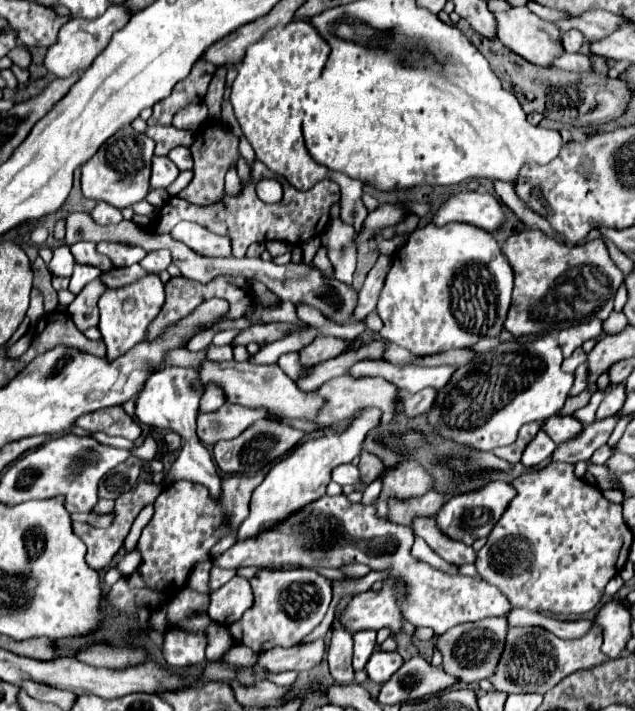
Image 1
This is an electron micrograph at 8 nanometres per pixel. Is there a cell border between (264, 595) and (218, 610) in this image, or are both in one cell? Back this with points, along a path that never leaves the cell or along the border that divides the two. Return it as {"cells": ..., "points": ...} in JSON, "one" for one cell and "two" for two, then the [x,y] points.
{"cells":"two","points":[[229,627],[235,621],[238,621],[243,616],[243,613],[253,605],[254,595],[250,580]]}

